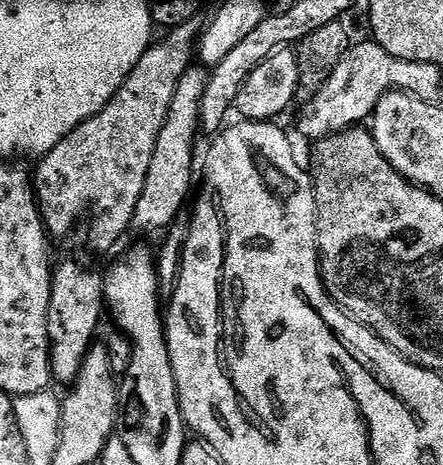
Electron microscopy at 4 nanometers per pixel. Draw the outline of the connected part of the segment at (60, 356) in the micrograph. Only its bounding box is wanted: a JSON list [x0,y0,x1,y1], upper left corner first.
[47,259,105,385]

